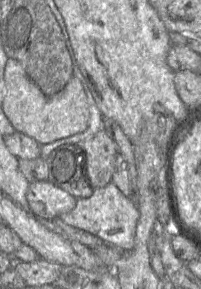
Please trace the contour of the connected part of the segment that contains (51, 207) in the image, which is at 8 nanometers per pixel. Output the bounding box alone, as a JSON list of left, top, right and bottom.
[27,181,77,220]

